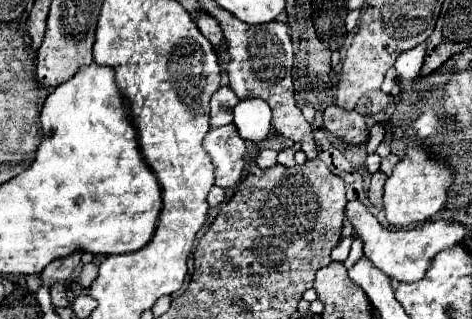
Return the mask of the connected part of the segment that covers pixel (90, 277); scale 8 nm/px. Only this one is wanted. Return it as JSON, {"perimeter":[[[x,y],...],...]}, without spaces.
{"perimeter":[[[83,264],[75,282],[77,282],[79,286],[87,288],[87,286],[95,280],[95,274],[97,274],[97,266],[95,266],[95,264]]]}

